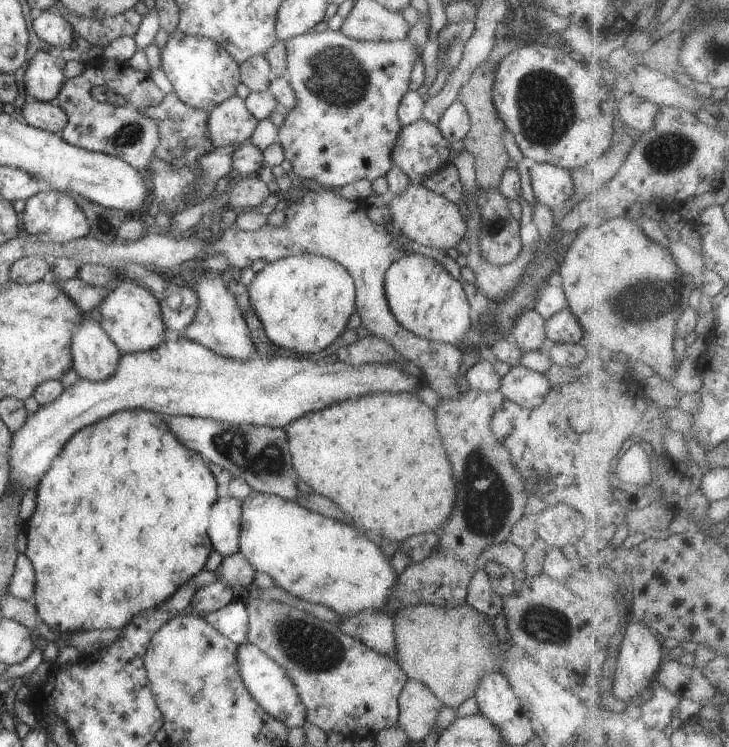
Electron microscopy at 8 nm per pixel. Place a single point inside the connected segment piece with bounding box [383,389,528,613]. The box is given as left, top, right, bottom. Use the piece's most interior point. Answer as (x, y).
(491, 498)

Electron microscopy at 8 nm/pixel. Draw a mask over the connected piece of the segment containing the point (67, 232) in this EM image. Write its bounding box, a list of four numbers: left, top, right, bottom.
[22,191,90,243]

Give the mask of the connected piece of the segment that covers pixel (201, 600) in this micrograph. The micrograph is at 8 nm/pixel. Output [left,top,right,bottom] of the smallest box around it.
[190,580,238,616]

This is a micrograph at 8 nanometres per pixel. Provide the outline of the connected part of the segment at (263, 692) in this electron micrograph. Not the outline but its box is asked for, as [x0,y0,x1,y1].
[237,642,307,728]

